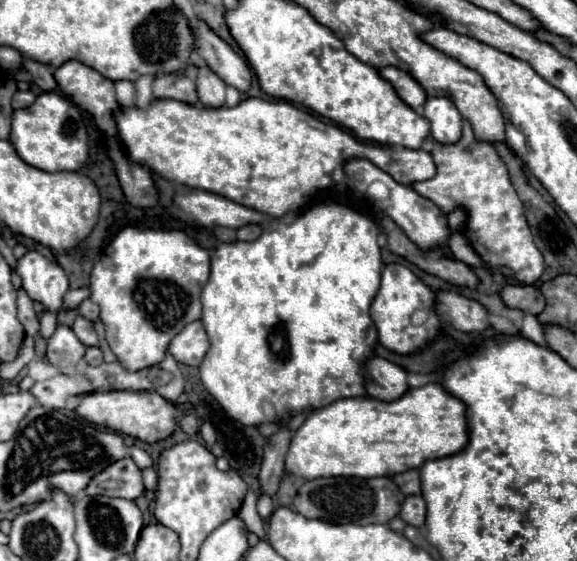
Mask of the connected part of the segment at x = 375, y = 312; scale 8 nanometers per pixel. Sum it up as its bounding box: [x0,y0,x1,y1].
[370,264,442,356]

